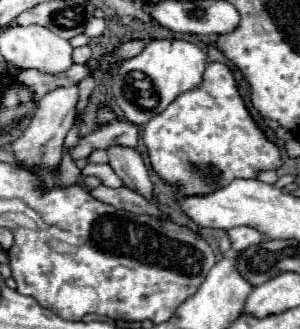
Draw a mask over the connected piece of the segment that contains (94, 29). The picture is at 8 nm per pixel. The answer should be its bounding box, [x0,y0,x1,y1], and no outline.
[84,17,106,39]

